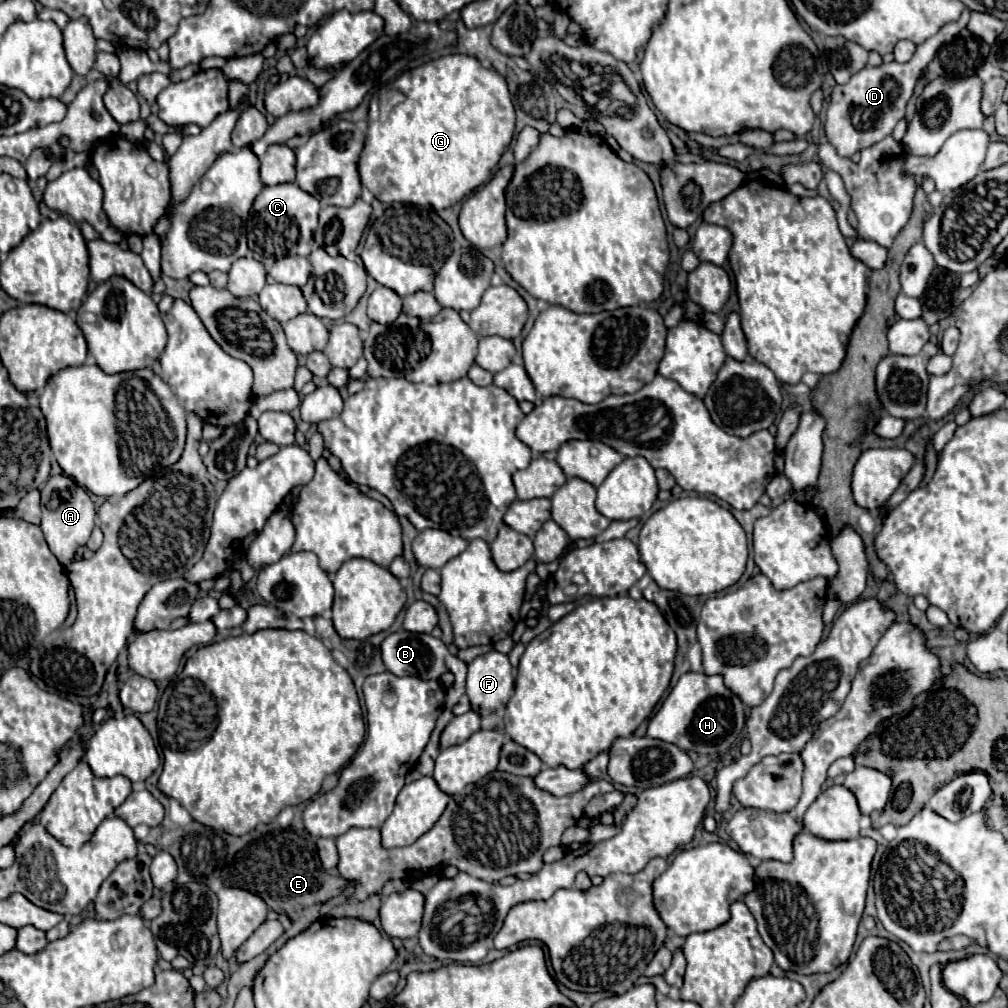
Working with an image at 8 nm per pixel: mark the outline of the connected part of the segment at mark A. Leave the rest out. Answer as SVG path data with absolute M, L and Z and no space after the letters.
M58 475L58 477L50 477L42 485L42 531L50 545L50 551L56 555L56 559L62 565L68 565L74 559L76 549L86 545L94 529L94 519L96 519L94 503L90 501L88 493L72 479Z

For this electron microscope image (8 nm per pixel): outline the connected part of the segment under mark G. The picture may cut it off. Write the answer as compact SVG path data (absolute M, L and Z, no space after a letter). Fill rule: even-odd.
M446 55L408 69L370 99L368 133L358 161L362 185L384 203L412 203L418 207L434 207L436 211L452 207L476 187L488 183L492 169L512 141L514 121L516 113L504 77L494 69L484 69L470 55Z

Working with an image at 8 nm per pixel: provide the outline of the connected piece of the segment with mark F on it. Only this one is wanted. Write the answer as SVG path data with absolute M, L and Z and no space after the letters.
M490 651L486 655L476 657L468 665L466 695L472 703L472 709L478 715L482 715L483 729L493 729L496 725L500 729L504 727L503 722L499 724L500 722L495 720L495 715L493 718L490 713L504 709L512 691L514 691L514 679L508 655Z

